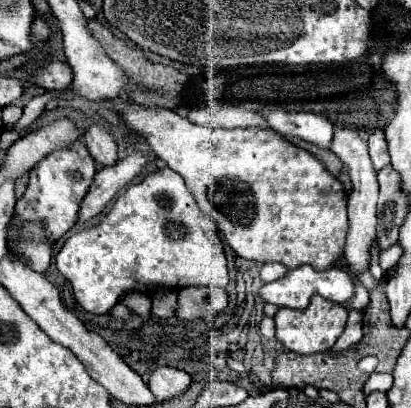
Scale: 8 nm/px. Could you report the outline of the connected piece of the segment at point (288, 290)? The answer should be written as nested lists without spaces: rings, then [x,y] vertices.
[[[300,265],[296,269],[290,269],[282,279],[274,283],[266,283],[260,289],[260,295],[268,303],[274,303],[278,307],[292,307],[292,309],[306,309],[312,295],[322,295],[324,299],[330,299],[334,303],[348,303],[354,297],[354,279],[338,267],[330,267],[326,271],[314,271],[308,265]]]

